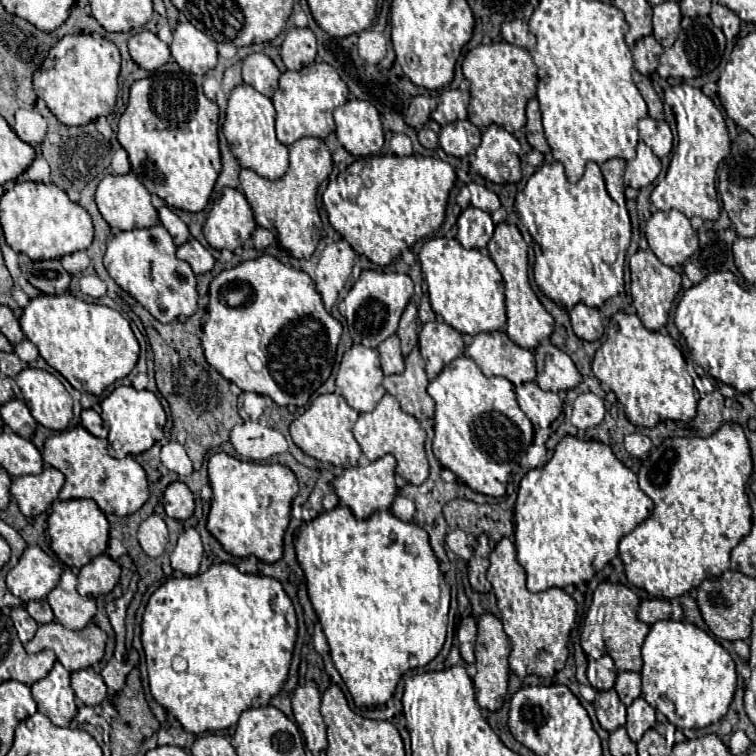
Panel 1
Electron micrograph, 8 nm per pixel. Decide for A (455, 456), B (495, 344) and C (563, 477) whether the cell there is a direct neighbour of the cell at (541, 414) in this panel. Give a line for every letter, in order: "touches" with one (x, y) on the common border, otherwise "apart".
A: touches (522, 409)
B: touches (524, 382)
C: apart

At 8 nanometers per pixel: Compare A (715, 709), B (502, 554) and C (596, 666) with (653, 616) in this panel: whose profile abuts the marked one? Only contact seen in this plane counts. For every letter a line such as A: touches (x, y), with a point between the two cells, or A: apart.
A: touches (667, 620)
B: apart
C: apart

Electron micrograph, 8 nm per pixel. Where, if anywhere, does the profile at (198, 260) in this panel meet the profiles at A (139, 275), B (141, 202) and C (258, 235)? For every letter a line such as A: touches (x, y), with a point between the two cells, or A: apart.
A: touches (185, 261)
B: apart
C: apart

